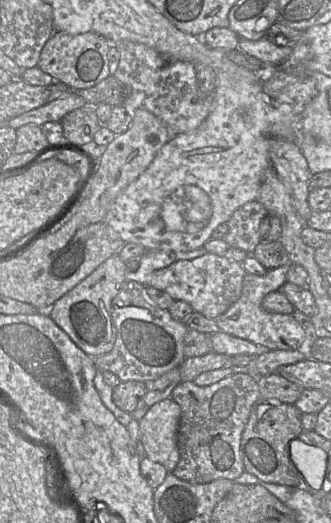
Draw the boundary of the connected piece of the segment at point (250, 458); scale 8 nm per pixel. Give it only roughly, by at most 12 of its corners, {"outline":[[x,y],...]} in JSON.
{"outline":[[259,398],[240,449],[246,472],[299,488],[289,455],[303,431],[294,404]]}

